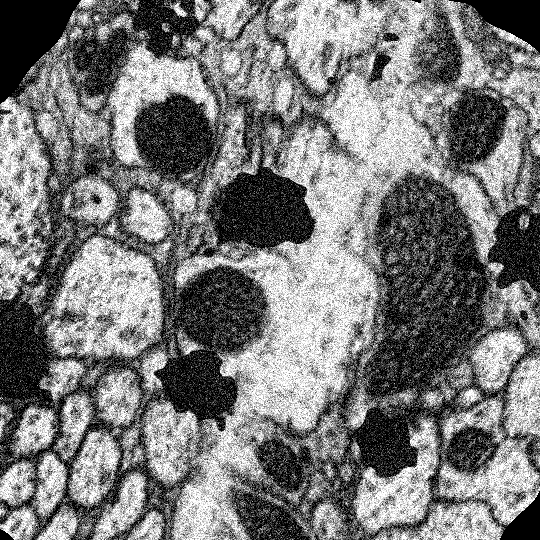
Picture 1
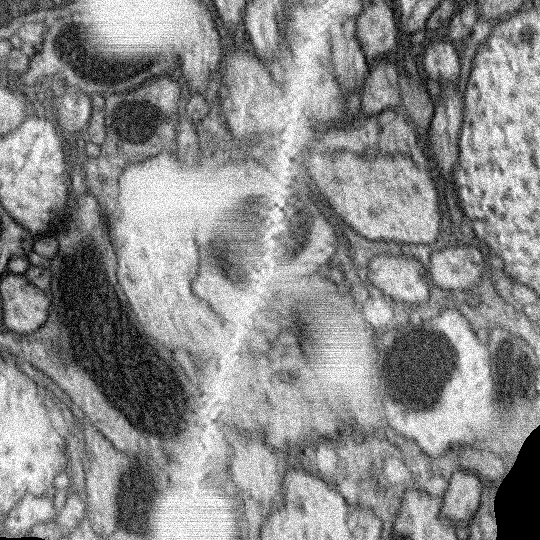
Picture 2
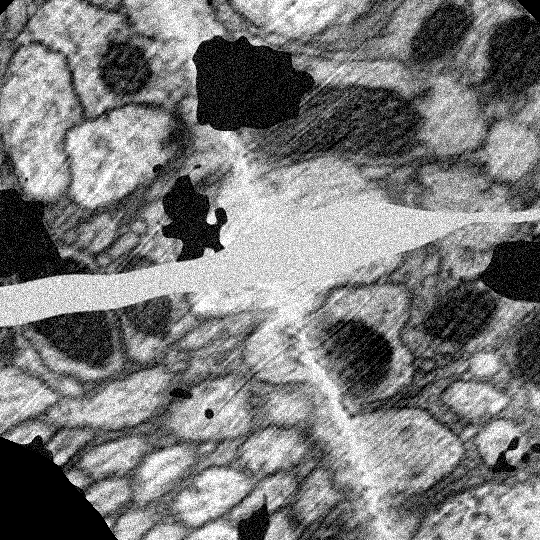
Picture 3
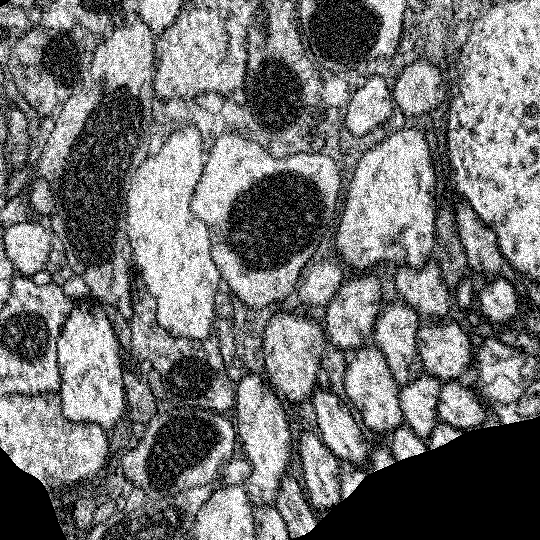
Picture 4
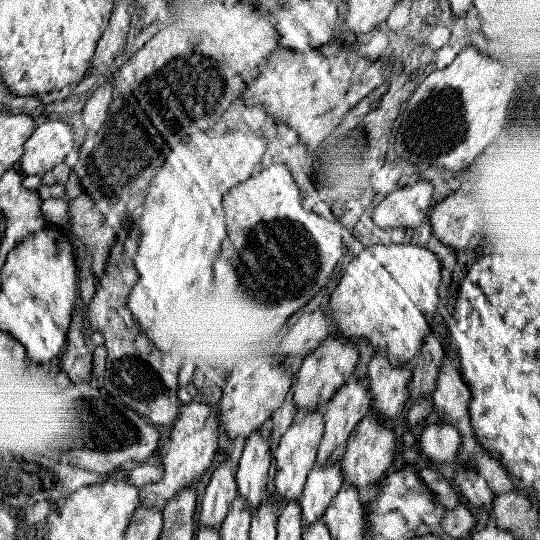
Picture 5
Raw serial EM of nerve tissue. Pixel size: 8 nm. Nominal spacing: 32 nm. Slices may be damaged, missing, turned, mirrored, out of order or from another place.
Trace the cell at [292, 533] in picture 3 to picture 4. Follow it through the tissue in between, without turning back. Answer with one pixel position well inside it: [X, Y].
[445, 349]

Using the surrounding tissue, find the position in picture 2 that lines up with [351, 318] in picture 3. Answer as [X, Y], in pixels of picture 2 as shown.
[231, 285]

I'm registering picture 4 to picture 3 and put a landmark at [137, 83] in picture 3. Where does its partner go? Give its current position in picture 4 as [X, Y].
[42, 327]

